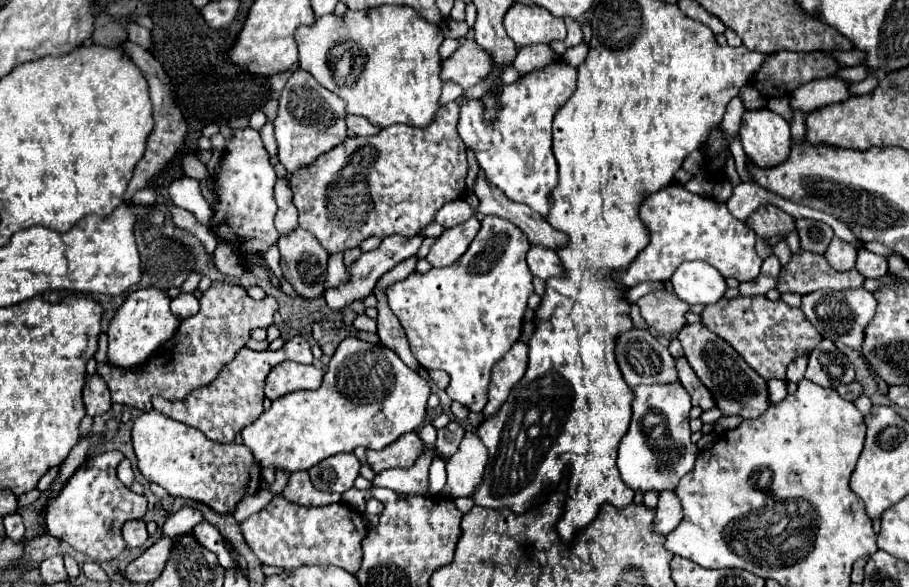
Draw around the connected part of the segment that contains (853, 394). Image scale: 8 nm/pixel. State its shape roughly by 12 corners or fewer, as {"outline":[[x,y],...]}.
{"outline":[[854,379],[838,385],[836,391],[848,401],[862,395],[862,383]]}

